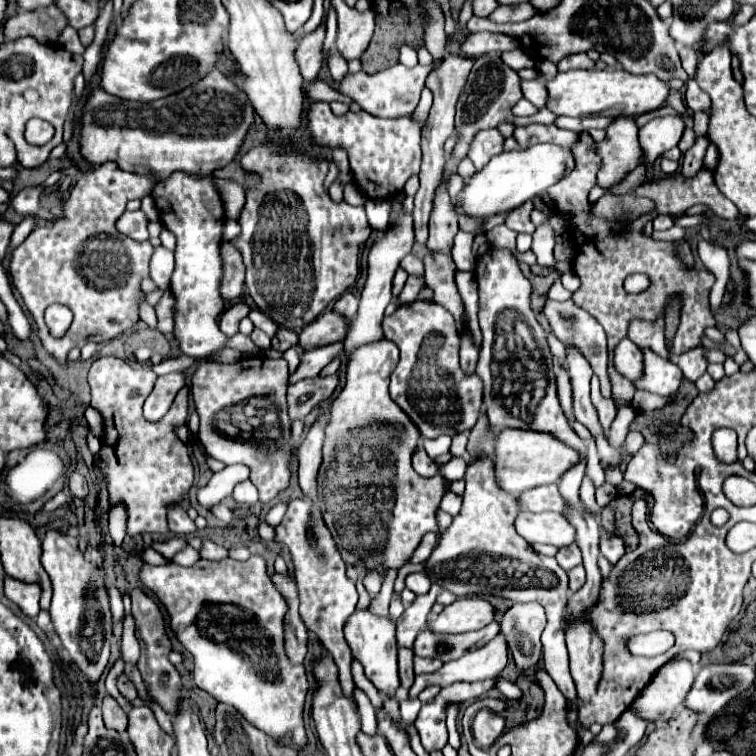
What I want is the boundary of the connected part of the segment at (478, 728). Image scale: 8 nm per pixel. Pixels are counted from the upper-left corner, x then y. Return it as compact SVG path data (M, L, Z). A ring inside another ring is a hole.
M477 714L475 717L472 730L475 743L479 747L489 747L491 743L503 733L505 729L505 717L496 714L497 717L484 717L484 714Z

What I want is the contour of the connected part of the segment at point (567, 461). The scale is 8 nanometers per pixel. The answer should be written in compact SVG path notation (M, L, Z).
M503 429L495 443L495 469L497 481L509 495L519 495L531 487L557 483L561 475L579 463L579 453L559 441L553 433L533 431L533 429Z

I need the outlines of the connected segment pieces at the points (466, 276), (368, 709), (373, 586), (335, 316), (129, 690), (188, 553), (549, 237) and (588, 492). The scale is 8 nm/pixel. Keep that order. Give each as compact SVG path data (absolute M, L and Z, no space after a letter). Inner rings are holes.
M457 271L455 275L455 283L457 283L457 289L461 293L461 299L463 303L469 305L469 327L471 327L471 335L475 339L475 343L481 343L481 329L479 329L479 323L477 323L477 285L475 285L475 277L473 273L461 273Z
M357 689L357 705L359 705L359 717L361 717L361 731L363 733L369 733L369 735L377 735L377 711L375 707L371 705L369 697Z
M375 567L371 575L363 579L363 587L367 589L367 593L369 593L369 597L371 597L371 599L375 599L375 597L379 595L379 589L381 589L382 585L379 574L383 569L384 567Z
M325 311L315 323L307 325L299 333L299 347L309 345L309 347L319 347L319 345L329 345L335 341L343 341L347 331L349 331L351 321L345 319L341 313L335 311Z
M121 675L119 679L117 679L117 687L122 695L125 695L127 699L135 699L137 697L137 689L135 689L135 685L125 677L125 675Z
M186 547L179 551L172 560L177 564L185 567L190 567L200 559L199 551L193 547Z
M549 223L539 225L537 231L533 233L533 253L537 255L537 263L551 267L560 273L572 271L572 262L557 262L553 257L553 247L555 247L555 233Z
M585 477L581 483L581 503L599 515L601 507L595 503L595 485L589 477Z

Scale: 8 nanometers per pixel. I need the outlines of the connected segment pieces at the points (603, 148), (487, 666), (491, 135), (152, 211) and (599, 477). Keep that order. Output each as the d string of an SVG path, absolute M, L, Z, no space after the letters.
M619 117L607 127L607 135L601 143L595 143L595 153L599 155L597 185L601 189L611 189L619 185L633 169L645 165L645 183L657 179L653 163L643 161L643 149L639 149L639 129L631 117Z
M499 633L481 649L475 649L475 651L463 655L461 659L445 663L433 675L417 675L415 683L409 689L409 695L417 697L419 691L423 691L429 685L443 687L443 685L449 685L455 681L473 683L473 681L483 681L487 677L497 677L505 669L507 657L509 657L507 641L505 641L505 635Z
M499 129L479 131L477 137L473 139L469 159L477 169L483 169L493 155L503 151L503 143L505 143L505 137L499 133Z
M146 196L141 200L141 209L147 215L148 219L153 222L159 222L159 213L151 197Z
M591 441L589 451L587 451L587 475L595 481L595 485L601 485L605 481L601 459L593 441Z

